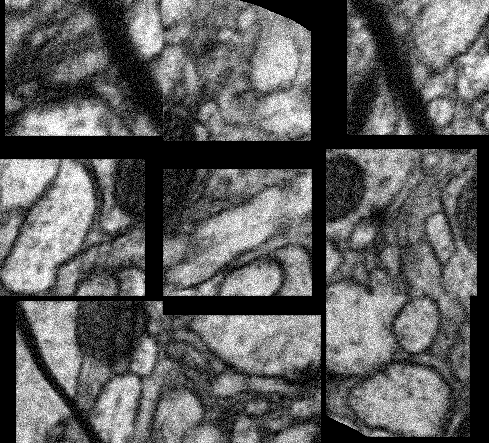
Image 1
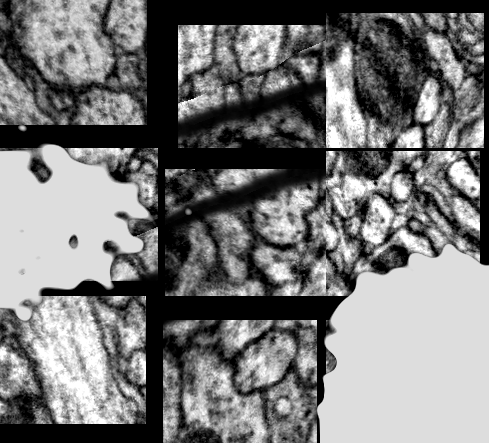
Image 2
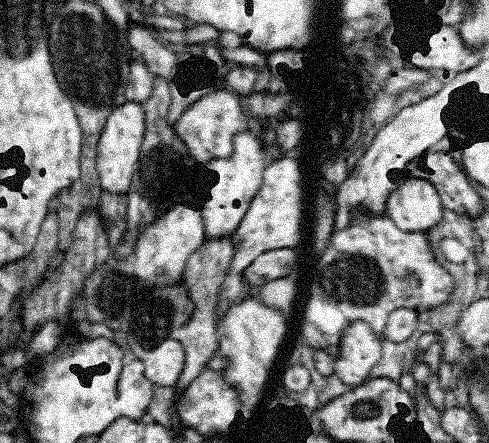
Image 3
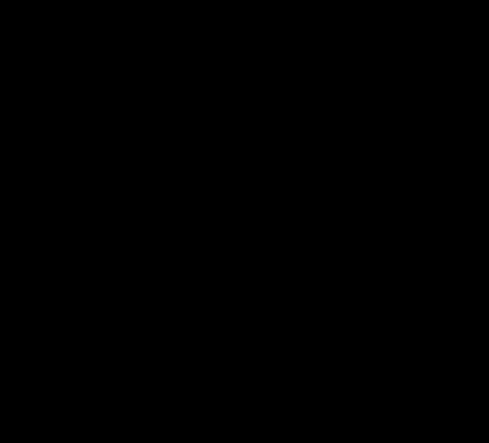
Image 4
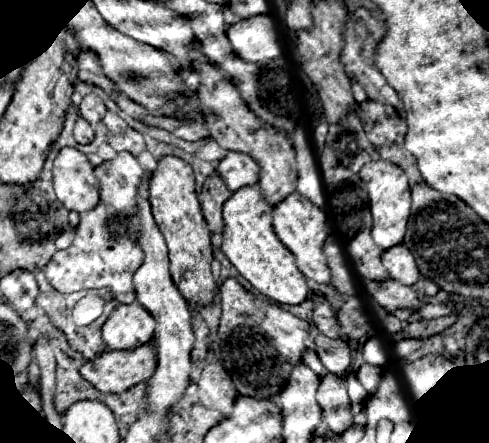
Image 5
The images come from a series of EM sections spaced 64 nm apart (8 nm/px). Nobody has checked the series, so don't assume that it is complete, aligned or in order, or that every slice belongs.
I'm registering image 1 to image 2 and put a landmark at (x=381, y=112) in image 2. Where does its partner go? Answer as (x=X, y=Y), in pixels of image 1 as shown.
(x=98, y=357)

